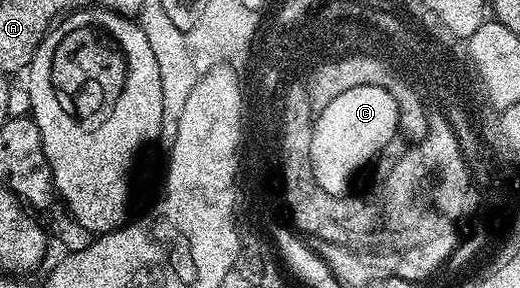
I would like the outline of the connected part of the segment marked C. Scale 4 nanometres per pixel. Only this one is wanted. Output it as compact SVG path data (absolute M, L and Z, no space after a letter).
M354 86L346 90L316 117L312 135L311 165L314 168L314 184L324 187L326 193L341 198L350 185L354 173L358 173L399 132L399 111L396 99L383 87Z

